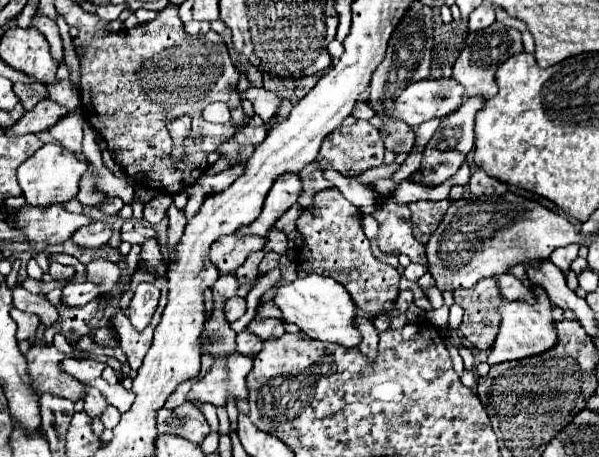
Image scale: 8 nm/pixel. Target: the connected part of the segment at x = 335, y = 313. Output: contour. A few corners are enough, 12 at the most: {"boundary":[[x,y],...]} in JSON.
{"boundary":[[335,279],[281,283],[273,301],[311,339],[361,345]]}

